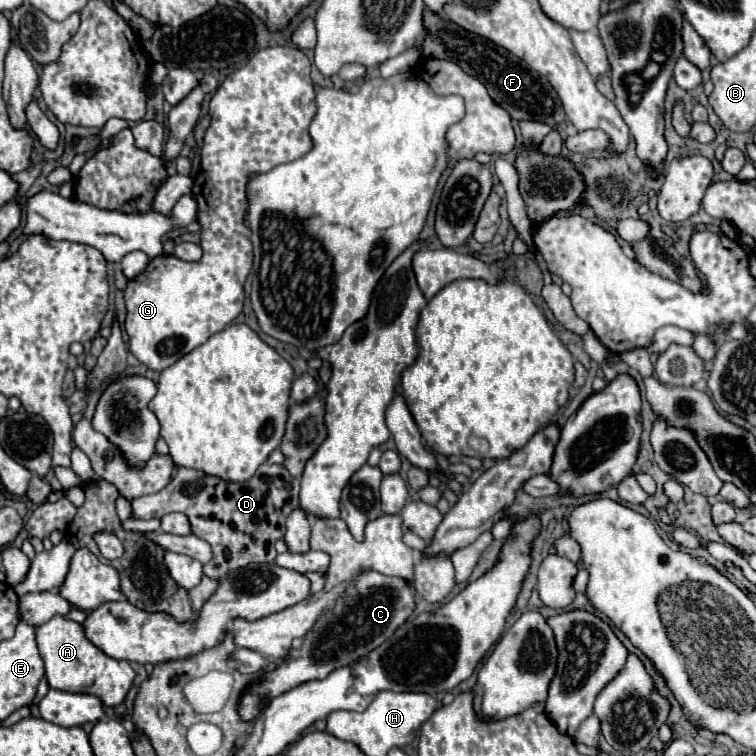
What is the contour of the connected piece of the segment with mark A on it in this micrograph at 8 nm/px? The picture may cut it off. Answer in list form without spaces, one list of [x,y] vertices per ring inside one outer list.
[[[53,616],[49,622],[41,624],[35,630],[35,634],[37,634],[39,654],[45,662],[45,676],[51,688],[63,692],[93,694],[109,708],[115,708],[125,700],[135,680],[133,668],[129,666],[127,660],[109,658],[95,644],[91,644],[83,634],[81,624],[73,620],[65,620],[63,616]]]

